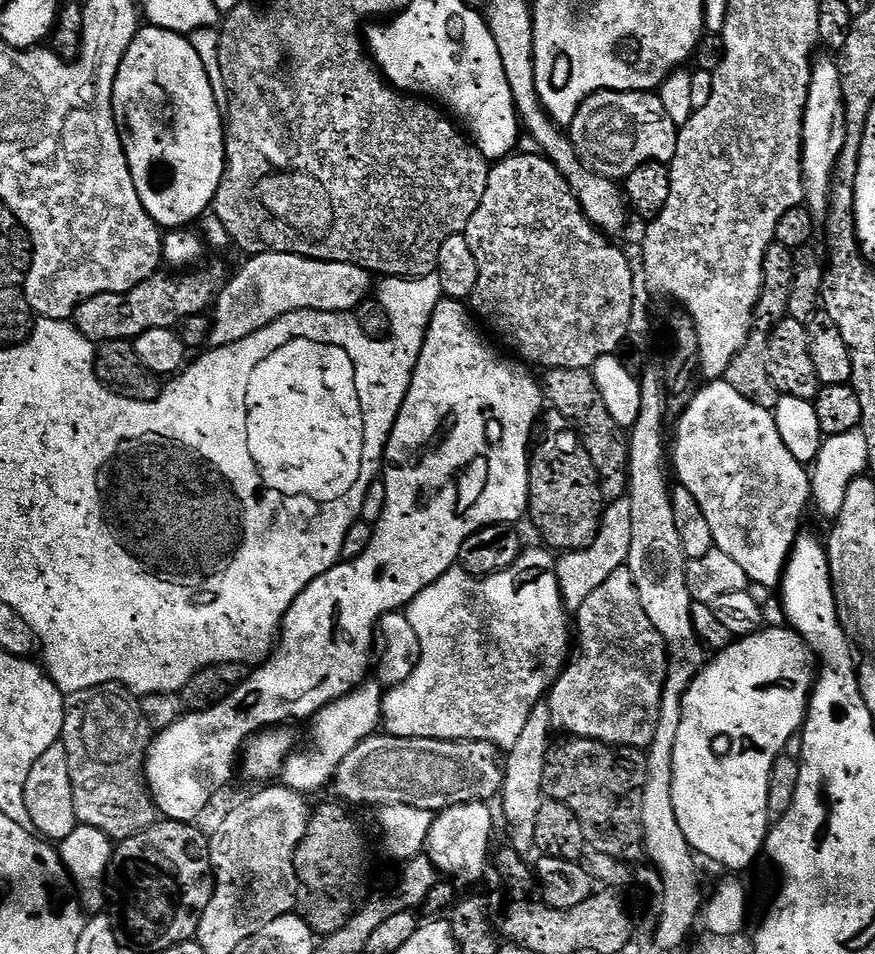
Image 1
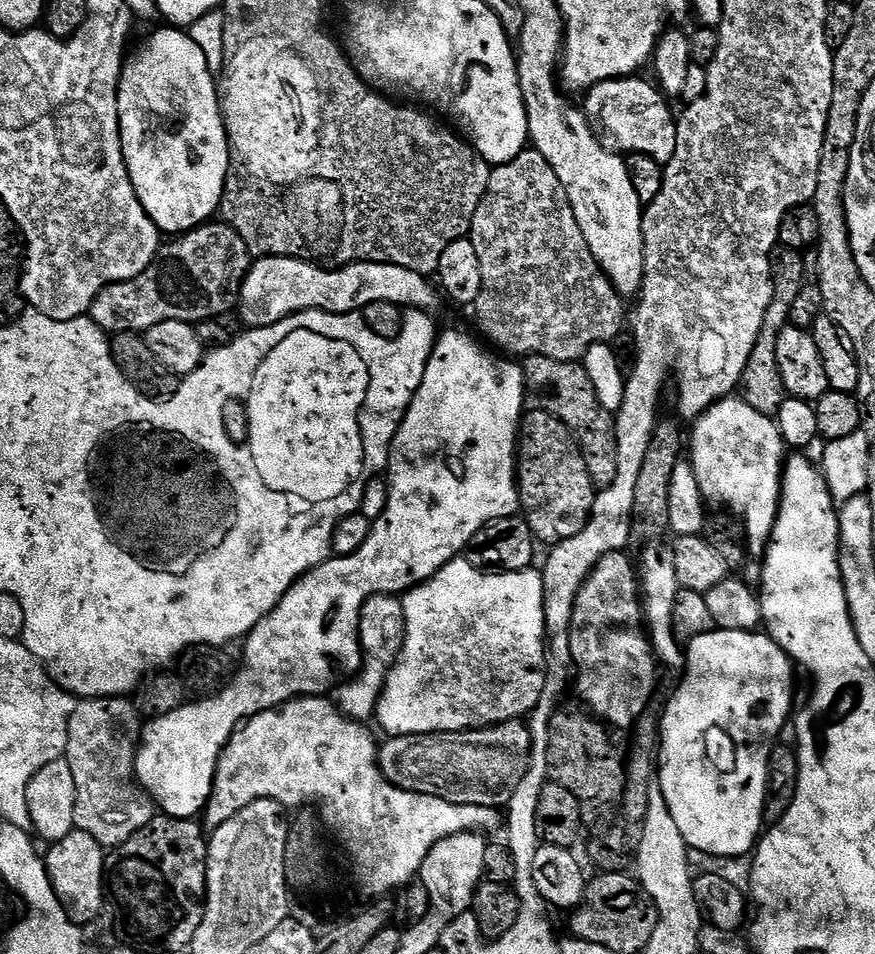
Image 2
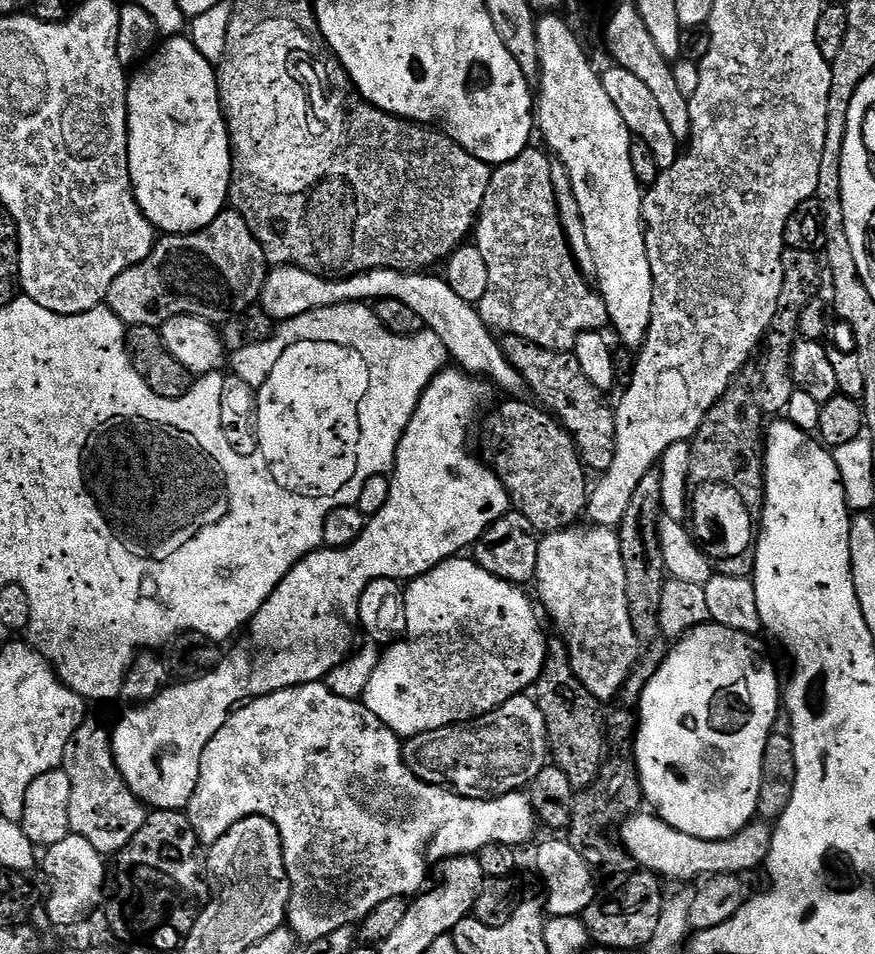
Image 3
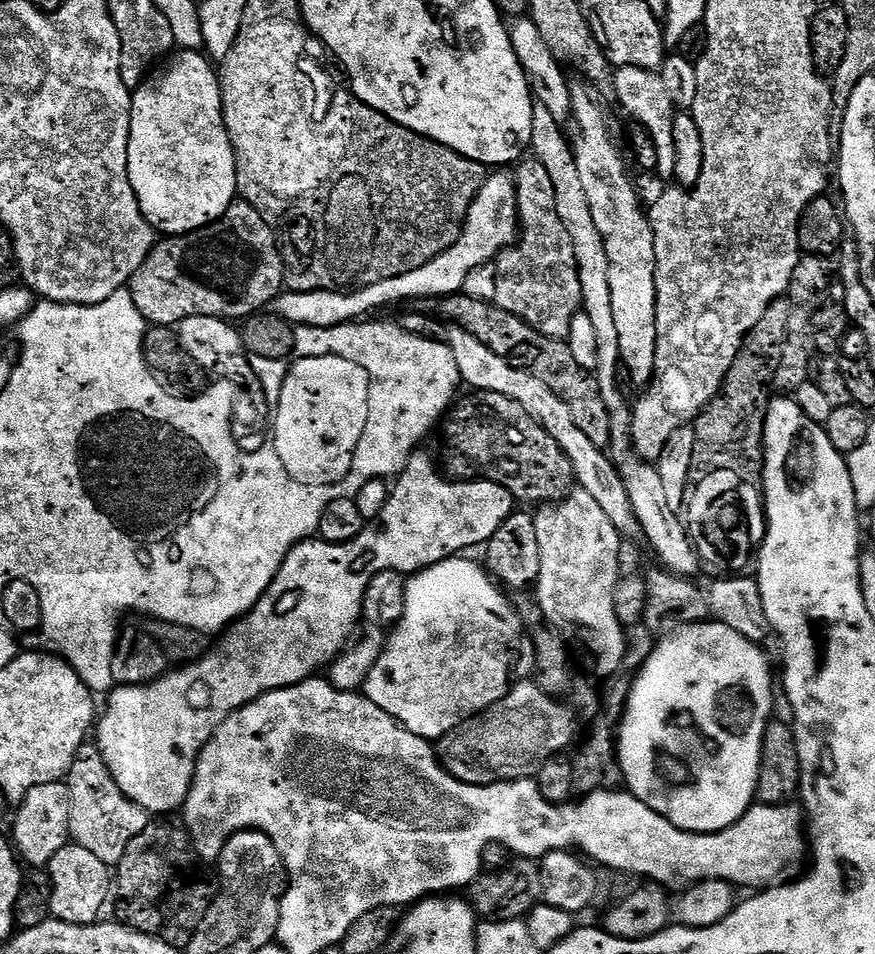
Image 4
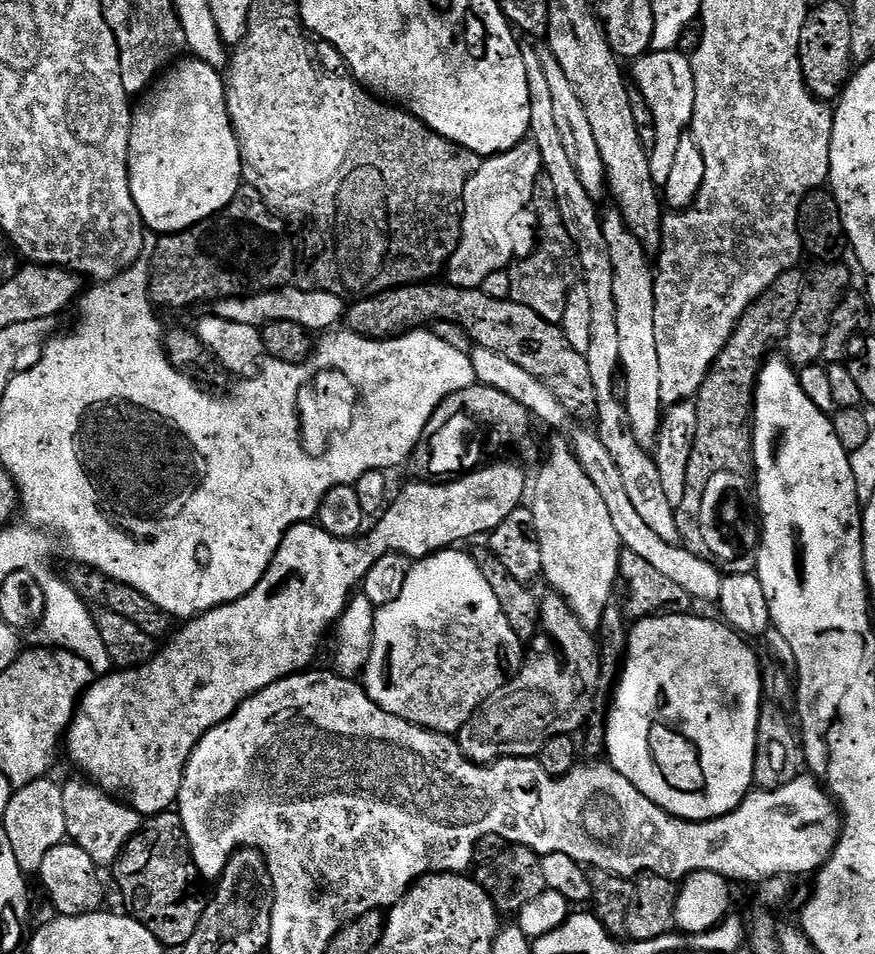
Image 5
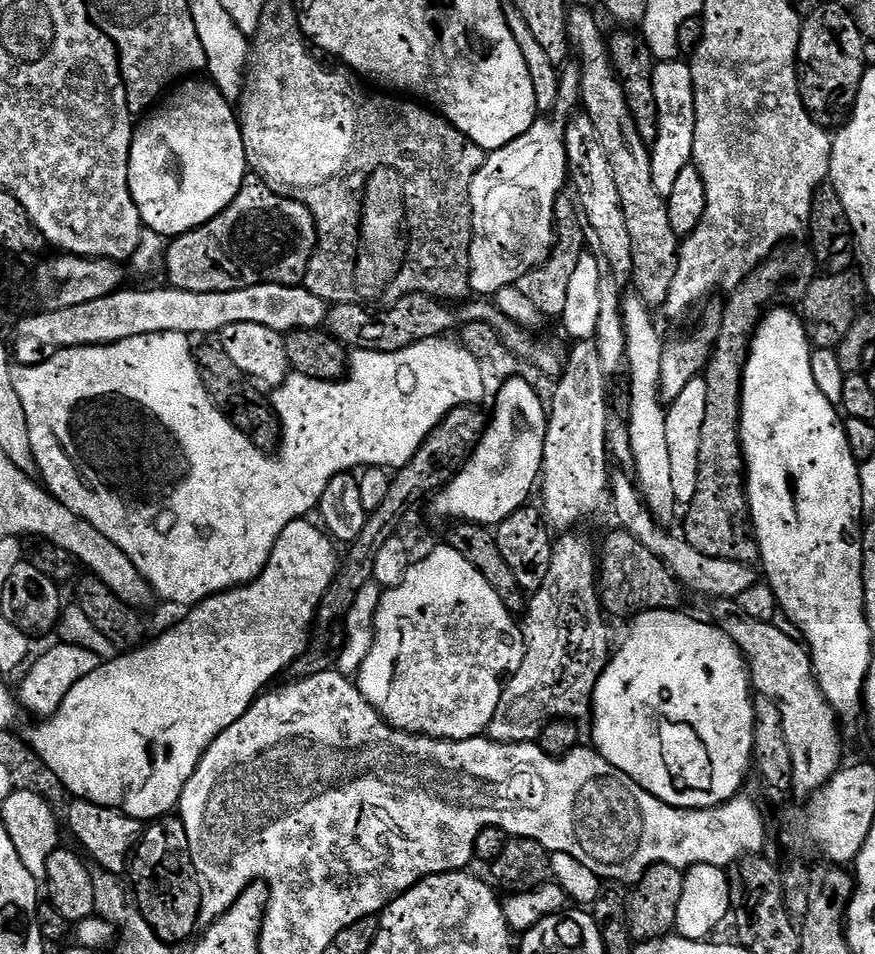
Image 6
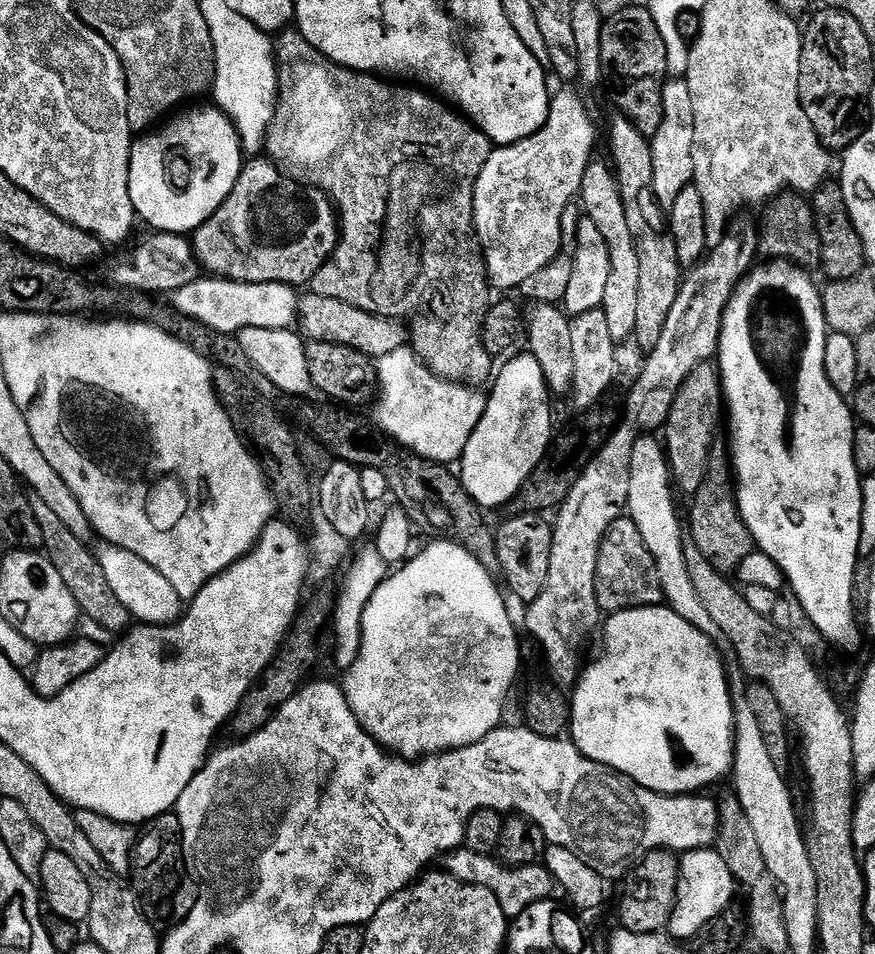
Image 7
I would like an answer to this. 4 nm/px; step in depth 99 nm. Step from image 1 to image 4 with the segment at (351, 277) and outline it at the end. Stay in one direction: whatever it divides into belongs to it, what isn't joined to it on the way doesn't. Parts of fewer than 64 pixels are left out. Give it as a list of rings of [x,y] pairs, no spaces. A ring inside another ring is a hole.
[[[459,326],[448,328],[447,346],[454,354],[454,362],[458,362],[461,381],[465,385],[469,384],[467,386],[469,389],[477,392],[506,394],[514,398],[514,402],[518,402],[518,406],[522,406],[522,410],[526,410],[530,418],[538,421],[553,436],[558,446],[562,446],[566,458],[570,458],[572,474],[579,491],[590,494],[590,498],[594,498],[594,502],[602,506],[606,518],[614,522],[621,537],[632,538],[635,537],[632,535],[640,532],[640,524],[632,513],[624,480],[620,476],[620,471],[616,469],[616,465],[613,464],[611,455],[605,449],[594,446],[594,442],[590,442],[590,438],[586,438],[586,434],[578,430],[578,422],[574,422],[566,402],[562,402],[562,398],[558,398],[558,394],[554,394],[554,390],[546,386],[546,382],[538,382],[538,378],[534,378],[534,374],[530,374],[522,366],[517,366],[513,361],[494,354],[490,346],[482,346],[482,342],[474,338],[474,334],[470,334]]]

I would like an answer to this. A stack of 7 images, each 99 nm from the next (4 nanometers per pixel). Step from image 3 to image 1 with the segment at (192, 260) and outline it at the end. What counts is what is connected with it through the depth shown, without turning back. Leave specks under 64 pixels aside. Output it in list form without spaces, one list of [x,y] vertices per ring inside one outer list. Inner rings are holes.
[[[220,264],[214,265],[209,272],[196,271],[200,270],[188,270],[183,274],[169,274],[160,270],[156,275],[146,278],[146,282],[134,286],[129,292],[98,294],[77,306],[74,313],[76,328],[93,342],[135,341],[136,337],[146,330],[175,329],[180,321],[207,313],[215,305],[220,289],[226,283],[224,268]]]

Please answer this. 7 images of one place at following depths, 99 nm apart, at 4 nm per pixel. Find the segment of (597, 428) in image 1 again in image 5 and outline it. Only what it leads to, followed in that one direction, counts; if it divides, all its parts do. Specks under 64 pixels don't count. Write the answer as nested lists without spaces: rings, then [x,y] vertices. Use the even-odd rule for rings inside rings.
[[[421,282],[404,284],[401,288],[391,288],[389,292],[380,292],[377,296],[357,299],[349,303],[346,308],[347,331],[370,340],[391,340],[403,336],[406,332],[427,329],[438,322],[450,322],[462,326],[462,330],[466,330],[475,347],[494,350],[494,354],[510,358],[514,366],[522,366],[526,374],[534,374],[534,378],[538,378],[538,382],[542,382],[542,386],[546,386],[546,390],[550,390],[554,398],[562,402],[569,417],[577,416],[580,420],[590,420],[590,422],[596,420],[596,391],[594,382],[590,382],[587,355],[574,350],[574,346],[566,342],[566,334],[559,324],[546,322],[546,318],[534,314],[530,306],[522,306],[517,300],[490,298],[490,294],[486,294],[480,288],[459,288],[447,282]]]

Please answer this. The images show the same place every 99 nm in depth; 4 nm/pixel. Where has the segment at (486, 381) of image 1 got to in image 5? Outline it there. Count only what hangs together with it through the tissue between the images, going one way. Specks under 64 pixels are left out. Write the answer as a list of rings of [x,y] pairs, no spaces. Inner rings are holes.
[[[492,464],[481,467],[475,472],[469,472],[463,478],[457,479],[455,482],[411,482],[400,493],[395,493],[394,499],[389,503],[386,511],[375,521],[376,524],[369,530],[368,536],[364,536],[361,540],[348,540],[351,536],[356,536],[364,528],[366,517],[362,506],[358,502],[358,494],[355,487],[351,484],[343,484],[342,486],[334,486],[334,490],[330,490],[330,494],[326,494],[326,498],[322,498],[320,508],[315,514],[315,519],[320,520],[320,528],[316,522],[305,522],[295,524],[291,530],[285,532],[280,548],[274,554],[274,558],[270,562],[270,566],[266,570],[266,574],[258,582],[258,586],[254,586],[254,590],[250,590],[250,594],[246,594],[242,598],[238,598],[229,604],[218,606],[214,610],[204,612],[198,617],[189,619],[188,624],[180,633],[177,631],[175,635],[167,641],[168,645],[161,647],[152,659],[147,660],[144,664],[138,665],[136,668],[126,668],[123,670],[112,670],[107,674],[101,675],[99,678],[93,679],[92,685],[89,686],[87,692],[80,697],[80,703],[76,709],[75,716],[72,717],[72,726],[66,733],[66,752],[72,755],[72,760],[81,768],[83,775],[87,779],[97,783],[105,792],[109,794],[118,794],[119,799],[127,804],[129,808],[139,812],[141,817],[151,818],[159,816],[161,812],[169,811],[180,799],[180,787],[182,786],[182,778],[184,777],[184,767],[188,765],[188,759],[192,757],[193,750],[196,749],[196,744],[201,738],[207,734],[211,728],[218,726],[224,720],[229,720],[232,715],[238,710],[238,706],[242,706],[242,702],[249,700],[255,692],[262,691],[266,686],[270,686],[275,680],[281,680],[283,676],[294,676],[297,672],[307,669],[308,664],[316,656],[316,651],[320,648],[320,643],[324,640],[324,635],[329,635],[330,629],[339,620],[344,607],[347,606],[350,597],[363,585],[366,574],[370,570],[370,566],[374,566],[374,562],[378,562],[378,558],[382,558],[391,552],[397,552],[399,556],[407,556],[409,561],[415,562],[423,560],[424,557],[432,555],[433,552],[442,552],[451,549],[459,540],[468,540],[471,536],[480,536],[483,534],[491,534],[497,526],[506,518],[510,518],[510,514],[515,508],[521,507],[523,498],[526,496],[526,484],[524,488],[524,472],[516,464]]]

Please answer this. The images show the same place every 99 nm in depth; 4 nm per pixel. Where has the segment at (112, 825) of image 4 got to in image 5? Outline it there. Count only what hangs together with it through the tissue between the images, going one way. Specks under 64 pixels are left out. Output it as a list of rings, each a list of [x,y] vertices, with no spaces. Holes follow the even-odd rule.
[[[87,778],[79,779],[65,783],[62,787],[62,811],[66,814],[67,839],[82,846],[82,850],[94,858],[97,866],[115,865],[120,853],[140,831],[142,817],[115,795],[105,792],[99,784]]]

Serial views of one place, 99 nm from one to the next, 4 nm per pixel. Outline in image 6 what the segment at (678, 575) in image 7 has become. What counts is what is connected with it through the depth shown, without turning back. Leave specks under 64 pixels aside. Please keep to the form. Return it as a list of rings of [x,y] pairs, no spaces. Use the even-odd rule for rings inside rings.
[[[635,294],[625,295],[622,300],[622,311],[624,313],[624,333],[626,334],[626,369],[628,368],[628,396],[632,401],[628,404],[628,416],[626,423],[630,434],[630,450],[634,454],[634,480],[638,485],[639,493],[649,512],[656,517],[661,525],[668,523],[676,516],[678,505],[674,498],[674,489],[670,475],[670,449],[666,442],[666,408],[660,399],[660,371],[662,370],[662,354],[664,353],[665,341],[660,340],[660,332],[652,321],[653,309],[649,308],[642,298]]]

